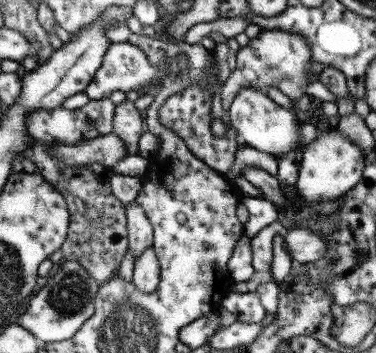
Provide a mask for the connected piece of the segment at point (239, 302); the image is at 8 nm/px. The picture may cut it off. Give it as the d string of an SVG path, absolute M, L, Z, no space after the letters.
M258 290L247 293L232 291L225 298L222 307L238 315L240 321L247 323L263 322L270 313L264 306Z

